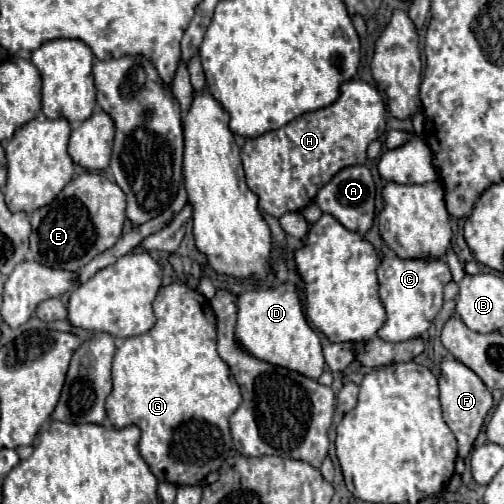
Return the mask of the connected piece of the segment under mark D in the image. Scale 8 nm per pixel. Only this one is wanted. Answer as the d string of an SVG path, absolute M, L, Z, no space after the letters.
M280 283L270 289L246 291L238 295L236 339L254 357L268 361L272 365L298 371L310 379L318 379L324 371L320 339L306 321L300 295L294 283Z

